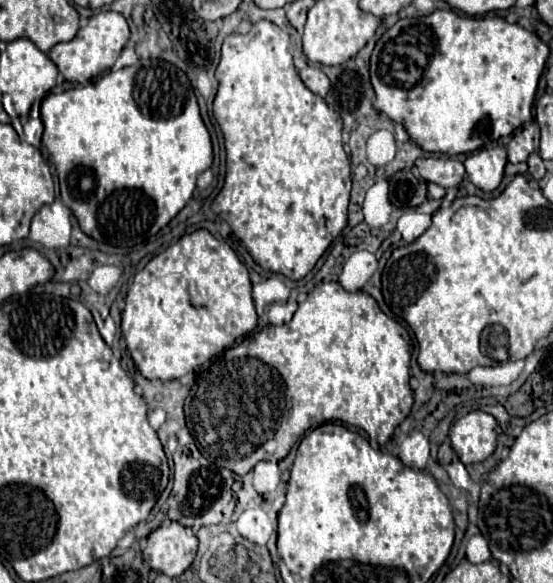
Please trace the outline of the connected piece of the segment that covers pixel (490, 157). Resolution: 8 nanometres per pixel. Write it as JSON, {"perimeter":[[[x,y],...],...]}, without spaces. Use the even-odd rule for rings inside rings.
{"perimeter":[[[489,147],[465,159],[465,169],[471,183],[485,193],[495,191],[501,185],[505,165],[507,165],[505,147]]]}

